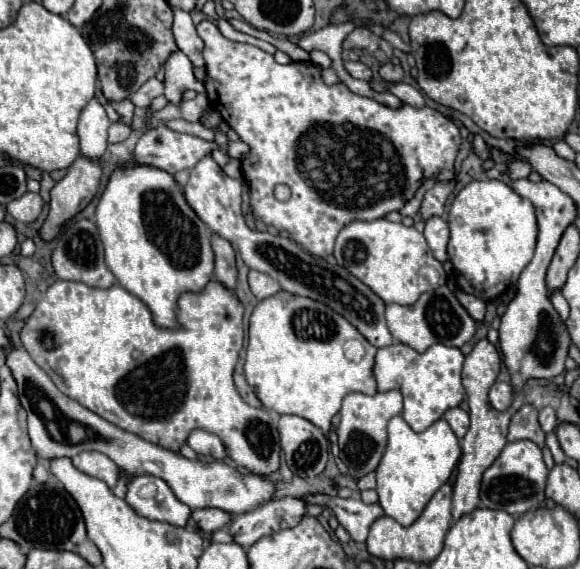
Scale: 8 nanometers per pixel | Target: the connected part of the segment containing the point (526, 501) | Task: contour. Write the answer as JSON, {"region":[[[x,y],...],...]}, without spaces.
{"region":[[[514,441],[508,443],[498,459],[484,471],[480,501],[488,509],[502,509],[510,515],[522,515],[530,509],[536,509],[544,503],[544,485],[546,485],[548,469],[542,459],[542,451],[532,441]]]}

